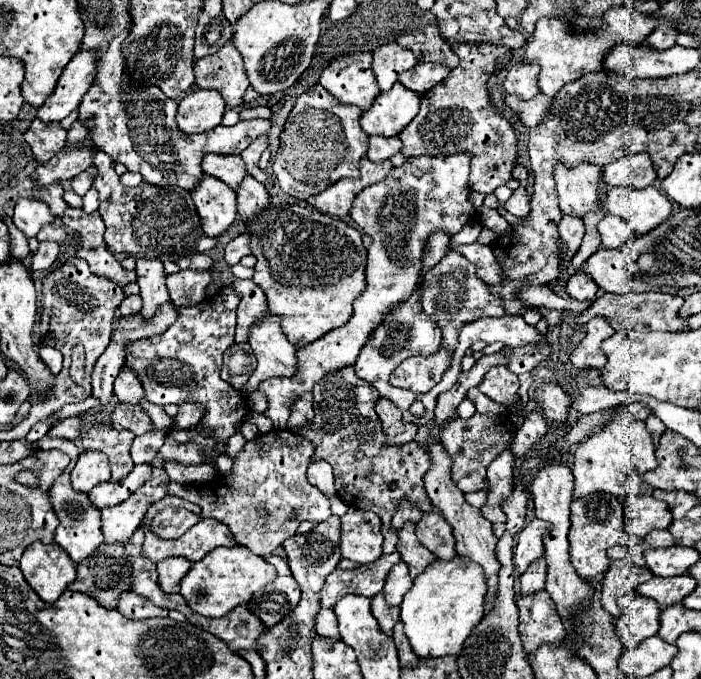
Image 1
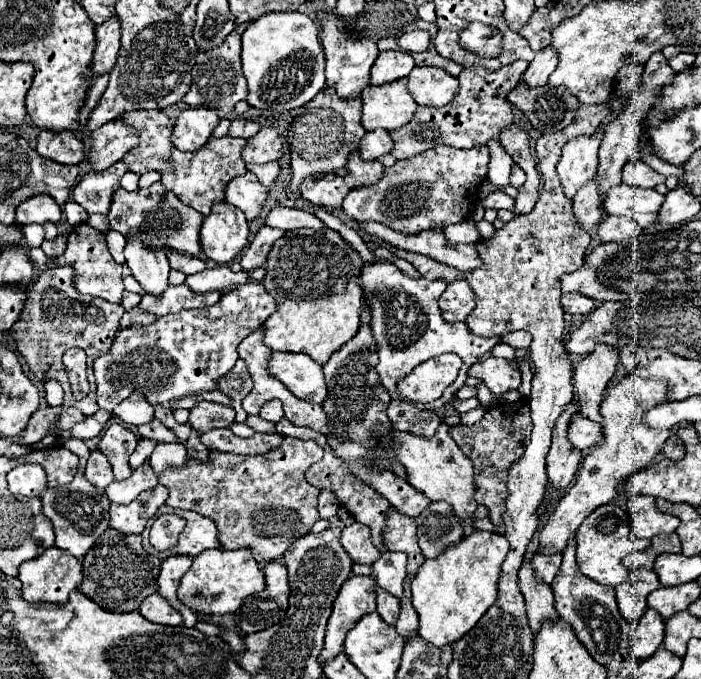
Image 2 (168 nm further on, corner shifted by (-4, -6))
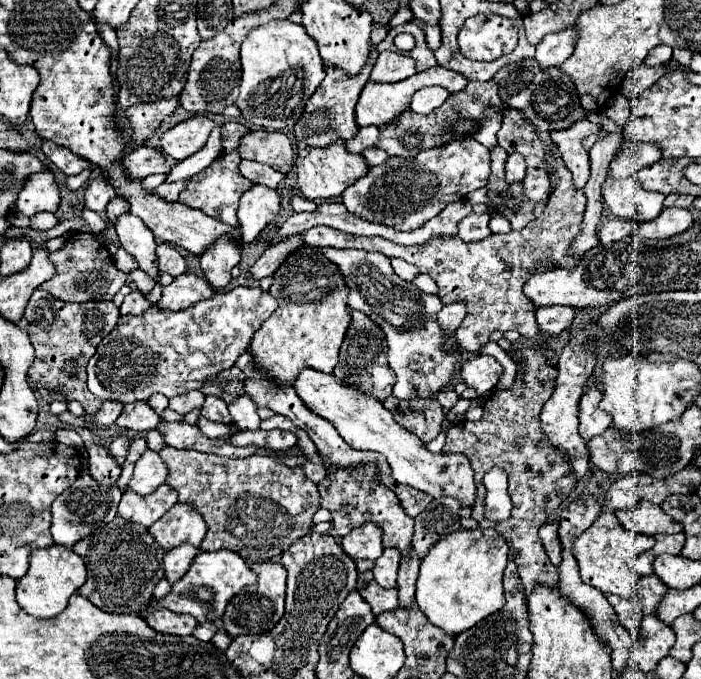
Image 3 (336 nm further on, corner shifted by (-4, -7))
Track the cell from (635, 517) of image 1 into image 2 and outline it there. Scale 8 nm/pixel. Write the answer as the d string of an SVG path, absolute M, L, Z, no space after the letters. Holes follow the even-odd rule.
M632 496L627 500L627 514L631 518L631 530L639 538L651 540L657 534L675 532L679 520L657 508L651 496Z

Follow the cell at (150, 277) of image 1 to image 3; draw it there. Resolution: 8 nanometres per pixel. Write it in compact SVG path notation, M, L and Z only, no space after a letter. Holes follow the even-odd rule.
M123 213L115 221L115 233L127 253L135 257L139 263L139 269L143 269L149 277L159 281L159 269L157 269L157 257L155 257L155 235L151 229L133 213Z

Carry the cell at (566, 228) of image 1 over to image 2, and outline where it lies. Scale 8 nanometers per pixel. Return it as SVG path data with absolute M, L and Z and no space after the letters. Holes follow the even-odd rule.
M595 178L575 194L573 214L575 214L579 228L585 232L591 232L599 224L599 220L601 220L601 216L599 216L599 192L595 188Z

